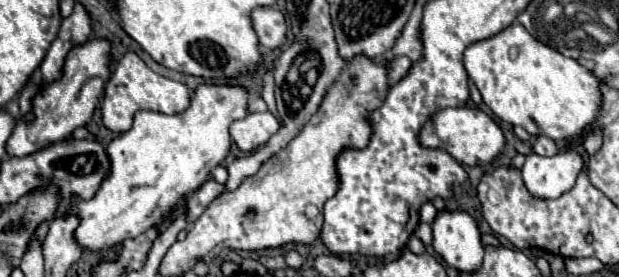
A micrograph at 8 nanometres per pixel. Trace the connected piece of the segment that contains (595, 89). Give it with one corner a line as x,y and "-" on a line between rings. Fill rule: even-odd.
519,22
511,24
509,28
501,30
499,34
475,42
465,50
465,70
469,78
479,88
483,102
491,108
495,116
499,116
503,122
523,126
531,136
549,136
551,140
571,140
579,138
589,124
595,122
603,96
601,96
601,80
597,76
583,68
577,60
567,58
559,54
557,50
537,42

